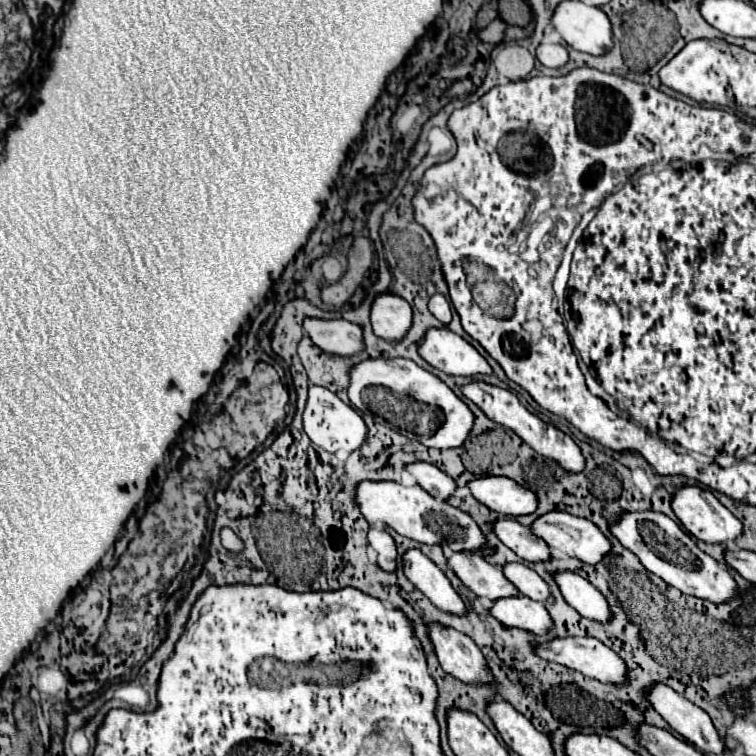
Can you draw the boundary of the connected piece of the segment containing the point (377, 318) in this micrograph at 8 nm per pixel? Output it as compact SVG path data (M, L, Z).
M382 294L374 300L372 328L376 336L390 342L400 342L408 334L410 326L412 326L412 308L404 298Z

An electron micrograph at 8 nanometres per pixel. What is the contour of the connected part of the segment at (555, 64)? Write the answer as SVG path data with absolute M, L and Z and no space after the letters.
M540 44L536 50L536 58L548 68L562 68L568 62L568 50L562 44Z

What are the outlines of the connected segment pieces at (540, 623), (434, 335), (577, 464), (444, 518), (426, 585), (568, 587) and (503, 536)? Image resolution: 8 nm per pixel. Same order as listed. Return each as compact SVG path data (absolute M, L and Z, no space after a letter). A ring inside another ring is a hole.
M526 596L522 598L502 598L502 602L494 602L492 614L504 624L522 628L536 636L544 636L552 626L552 618L542 602L534 602Z
M446 326L428 330L422 346L418 348L418 354L422 354L422 358L430 366L450 376L492 374L486 358L480 356L470 342L466 342L462 336L454 334Z
M470 382L470 384L462 386L462 392L464 392L464 396L466 396L468 400L472 400L492 422L498 422L498 424L510 428L512 432L516 432L534 452L538 452L540 456L546 456L546 458L558 462L566 472L578 474L578 472L582 472L582 470L586 468L586 460L584 460L580 448L576 446L576 442L574 442L570 436L566 436L564 432L560 432L558 428L554 428L552 424L546 424L546 422L542 422L538 416L534 416L532 412L528 412L512 392L508 392L508 390L504 390L504 388L498 388L498 386L492 386L492 384L486 384L486 382Z
M362 482L356 488L356 502L364 518L374 526L376 522L386 522L400 536L406 536L422 544L438 544L450 552L474 552L480 556L496 554L486 540L486 534L472 520L472 516L460 508L454 508L446 500L430 496L424 488L406 488L398 482Z
M412 548L402 556L402 560L404 560L406 578L410 578L410 582L424 596L428 596L430 602L438 610L454 614L454 616L468 614L468 608L466 608L464 600L460 598L460 594L452 588L446 574L428 556L424 556L420 550Z
M556 572L556 582L566 598L566 602L578 610L584 618L596 622L608 622L612 618L610 604L600 590L596 590L586 578L574 572Z
M506 518L494 524L494 532L508 548L512 548L520 558L528 562L550 560L548 544L542 538L538 538L528 526L522 526L520 522Z

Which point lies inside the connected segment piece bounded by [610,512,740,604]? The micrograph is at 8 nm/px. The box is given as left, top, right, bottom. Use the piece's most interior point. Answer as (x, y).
(663, 548)

